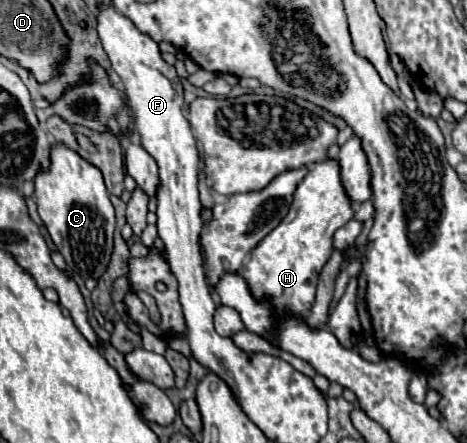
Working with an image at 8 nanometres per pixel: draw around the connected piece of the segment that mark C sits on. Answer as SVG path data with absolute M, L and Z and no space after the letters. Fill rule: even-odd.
M55 142L49 150L49 166L41 168L33 182L39 216L69 270L81 274L81 278L99 278L109 264L115 232L115 212L99 168L65 144Z

